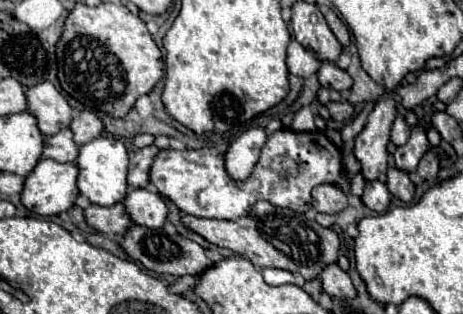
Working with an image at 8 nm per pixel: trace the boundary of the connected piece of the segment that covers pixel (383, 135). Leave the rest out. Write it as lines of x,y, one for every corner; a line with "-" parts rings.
385,94
383,100
379,100
373,108
373,112
367,118
367,124
363,132
355,138
355,158
361,164
361,174
365,180
377,180
381,172
389,166
389,130
393,124
393,118
397,116
397,108
391,94

